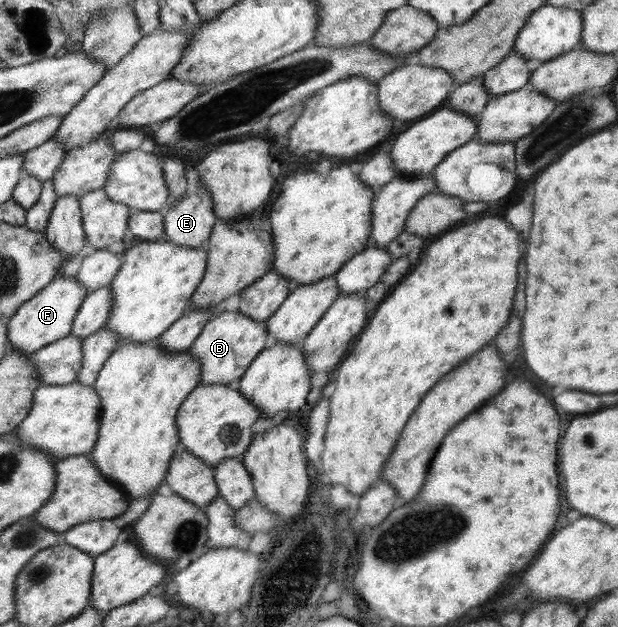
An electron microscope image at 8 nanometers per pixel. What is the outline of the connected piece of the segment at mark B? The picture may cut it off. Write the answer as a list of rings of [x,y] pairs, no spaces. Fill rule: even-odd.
[[[220,310],[205,323],[191,346],[191,355],[201,361],[200,384],[237,384],[258,354],[271,344],[265,321],[253,320],[242,312]]]

